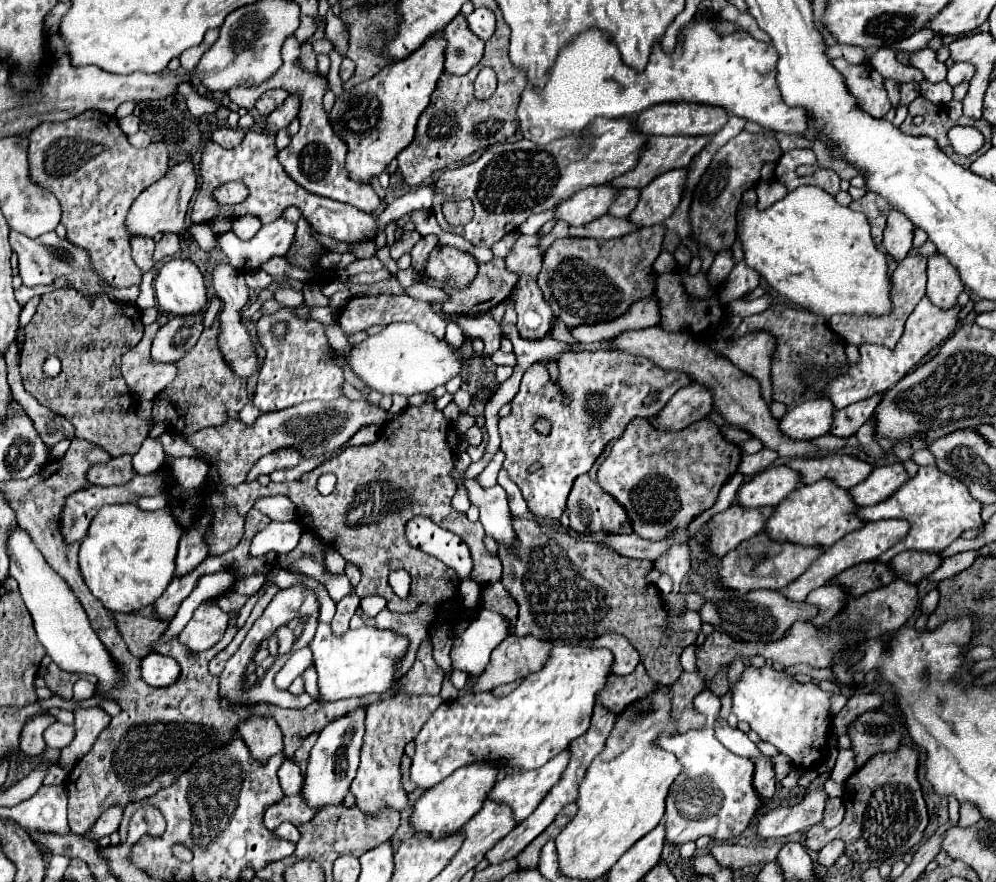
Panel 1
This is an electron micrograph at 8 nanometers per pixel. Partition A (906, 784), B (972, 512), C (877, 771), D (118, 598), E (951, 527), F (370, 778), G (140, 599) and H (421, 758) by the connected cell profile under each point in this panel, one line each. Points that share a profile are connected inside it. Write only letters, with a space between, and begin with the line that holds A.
A C
B E
D G
F
H

